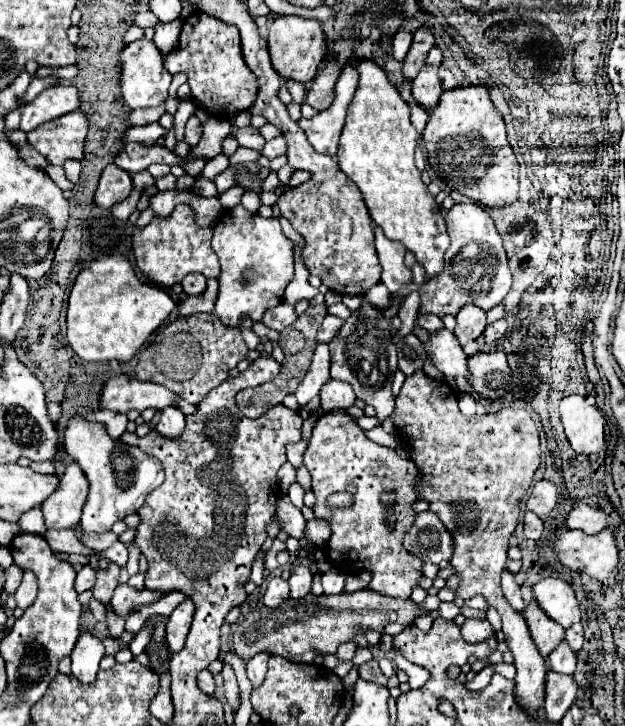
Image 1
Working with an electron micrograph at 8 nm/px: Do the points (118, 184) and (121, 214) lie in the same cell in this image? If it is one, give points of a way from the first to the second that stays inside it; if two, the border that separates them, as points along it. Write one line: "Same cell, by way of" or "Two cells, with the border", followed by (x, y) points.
Two cells, with the border (111, 209), (112, 206), (114, 206), (114, 204), (118, 204), (118, 202), (125, 200), (134, 189)

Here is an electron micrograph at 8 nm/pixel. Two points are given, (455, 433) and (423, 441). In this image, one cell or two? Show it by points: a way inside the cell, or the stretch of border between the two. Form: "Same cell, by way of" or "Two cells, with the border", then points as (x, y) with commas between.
Same cell, by way of (430, 435)

